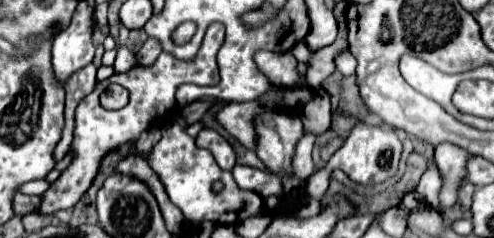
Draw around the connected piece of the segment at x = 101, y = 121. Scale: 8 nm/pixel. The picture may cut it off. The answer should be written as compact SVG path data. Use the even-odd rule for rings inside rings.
M212 23L208 27L208 31L204 35L204 41L202 41L202 47L200 47L194 59L182 61L182 59L176 59L170 53L160 53L160 57L154 61L154 65L148 65L148 67L134 65L126 73L114 73L106 81L98 81L96 87L94 87L94 91L90 95L86 95L80 101L78 109L76 109L76 129L74 129L74 141L72 141L76 157L70 163L70 167L66 171L62 171L62 175L42 195L40 213L52 215L58 209L70 209L70 207L74 207L84 197L84 193L92 187L94 177L100 171L100 163L102 163L102 159L108 153L118 151L124 145L134 145L138 141L140 133L146 131L146 129L150 129L152 121L156 121L158 117L170 115L176 110L177 101L175 93L180 85L184 85L184 83L192 83L200 86L217 85L220 81L220 76L216 56L224 42L224 37L224 25ZM116 81L130 91L130 101L128 101L128 105L124 109L108 111L108 109L100 107L98 97L100 97L100 93L110 83L116 83Z

